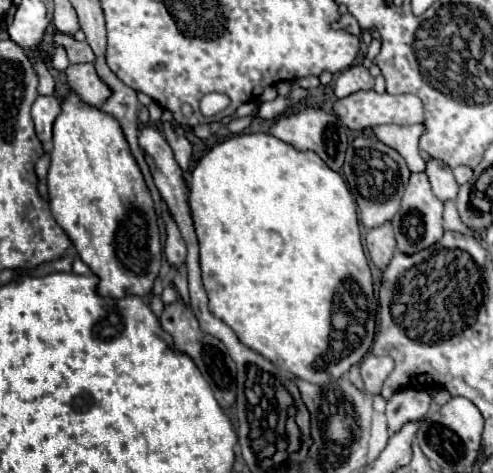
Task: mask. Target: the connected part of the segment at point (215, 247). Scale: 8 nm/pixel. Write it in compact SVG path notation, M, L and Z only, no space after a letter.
M263 132L237 134L213 146L195 164L191 172L191 182L189 182L189 208L191 208L195 232L199 238L199 250L201 250L199 262L201 262L201 272L203 272L203 284L209 296L209 310L213 312L213 316L223 320L247 348L269 358L281 370L297 378L303 378L307 382L315 382L315 384L337 380L353 364L359 364L359 360L369 352L373 344L377 300L371 288L373 286L371 270L369 270L369 264L361 246L361 234L359 234L359 224L357 224L357 204L345 180L337 172L333 172L315 152L311 150L301 152L271 134L263 134Z

